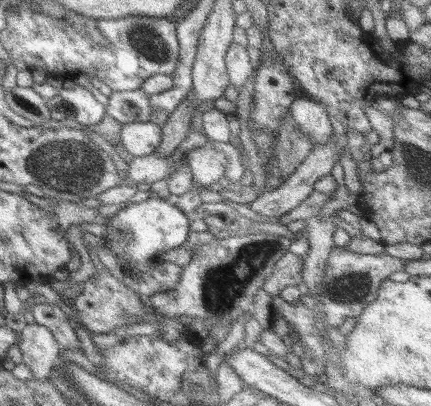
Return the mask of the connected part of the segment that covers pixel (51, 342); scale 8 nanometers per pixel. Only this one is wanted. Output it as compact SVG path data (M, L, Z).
M29 323L22 331L19 332L18 336L18 348L24 357L24 364L31 372L32 379L35 381L44 381L48 378L48 375L52 373L52 370L55 368L56 363L59 361L60 356L60 346L54 334L51 330L48 330L45 326L40 326L36 323Z

